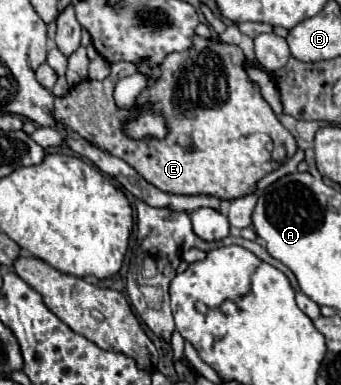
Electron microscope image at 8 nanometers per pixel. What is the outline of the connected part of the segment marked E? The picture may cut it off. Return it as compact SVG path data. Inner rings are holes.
M195 36L191 48L185 52L173 52L163 60L159 66L161 76L151 80L151 84L139 94L137 102L129 108L119 108L113 98L115 84L129 74L129 62L115 62L111 74L105 80L85 80L69 90L67 96L55 98L55 110L53 118L61 122L67 130L77 132L85 140L91 140L101 150L107 150L109 154L125 160L129 166L133 166L147 182L157 186L163 192L169 194L207 194L223 200L235 200L247 194L257 192L257 182L267 176L269 172L283 166L297 150L295 138L291 132L277 120L269 104L259 94L259 88L247 78L247 72L243 68L243 50L239 46L213 42L209 38ZM141 110L151 110L159 114L167 124L167 136L163 140L145 136L145 138L129 138L125 134L125 126L135 120L135 116Z

